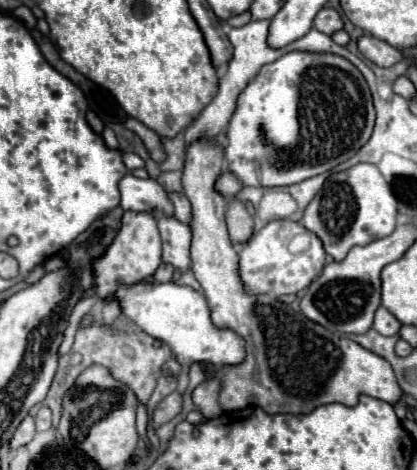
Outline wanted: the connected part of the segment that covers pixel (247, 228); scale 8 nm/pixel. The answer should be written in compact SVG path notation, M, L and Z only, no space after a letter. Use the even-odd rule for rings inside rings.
M237 200L229 204L229 210L225 214L227 218L227 228L229 228L229 238L231 244L243 244L251 238L253 234L253 218L245 210L245 206Z

